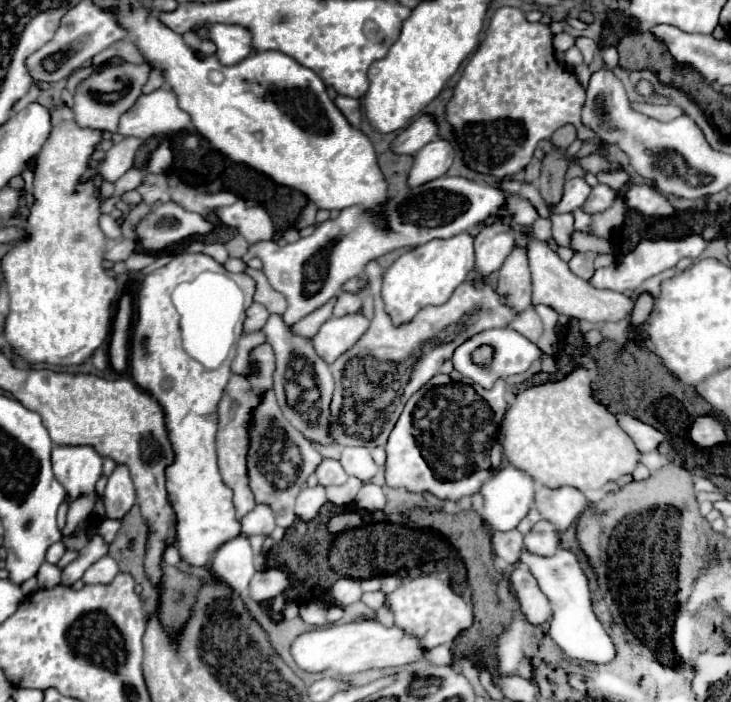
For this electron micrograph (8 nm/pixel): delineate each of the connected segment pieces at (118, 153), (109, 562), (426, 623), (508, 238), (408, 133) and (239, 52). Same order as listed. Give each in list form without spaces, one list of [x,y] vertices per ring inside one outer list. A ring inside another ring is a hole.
[[[131,136],[115,144],[99,164],[99,172],[103,174],[103,178],[109,182],[115,182],[117,178],[121,178],[127,172],[127,168],[133,166],[133,156],[141,144],[143,144],[141,138],[131,138]]]
[[[105,554],[101,560],[91,564],[83,576],[85,584],[111,584],[113,578],[119,574],[119,564]]]
[[[429,574],[415,580],[403,580],[401,586],[389,594],[387,602],[395,612],[395,626],[415,634],[421,640],[421,646],[427,648],[453,642],[461,630],[467,630],[473,624],[473,608],[449,588],[447,574]]]
[[[491,222],[475,236],[475,268],[479,278],[501,268],[503,260],[515,246],[515,230],[505,222]]]
[[[421,114],[413,124],[403,130],[391,144],[391,148],[399,154],[415,154],[419,148],[423,148],[427,142],[437,138],[437,122],[431,114]]]
[[[213,24],[207,30],[199,30],[199,34],[217,44],[217,58],[225,66],[241,62],[253,50],[253,46],[251,46],[251,30],[243,30],[243,26]]]

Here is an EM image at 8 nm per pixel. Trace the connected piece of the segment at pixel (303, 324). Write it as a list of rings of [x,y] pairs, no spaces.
[[[333,298],[333,300],[329,300],[325,306],[321,306],[319,310],[311,312],[311,314],[309,314],[307,318],[303,318],[301,322],[297,322],[297,324],[293,326],[293,332],[297,332],[297,334],[301,334],[301,336],[311,338],[311,336],[319,330],[319,326],[321,326],[327,318],[331,318],[333,304],[335,304],[335,298]]]

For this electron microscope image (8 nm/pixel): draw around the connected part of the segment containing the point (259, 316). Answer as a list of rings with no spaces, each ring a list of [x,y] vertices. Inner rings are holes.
[[[253,302],[249,308],[247,308],[247,318],[245,318],[245,332],[253,332],[253,330],[261,330],[265,326],[269,318],[269,310],[259,304],[259,302]]]

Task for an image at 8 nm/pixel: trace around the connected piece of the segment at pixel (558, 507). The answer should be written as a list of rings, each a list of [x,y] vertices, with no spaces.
[[[543,486],[535,494],[535,508],[541,512],[541,518],[549,520],[559,532],[563,532],[585,512],[587,500],[583,492],[573,486],[561,486],[559,490]]]

